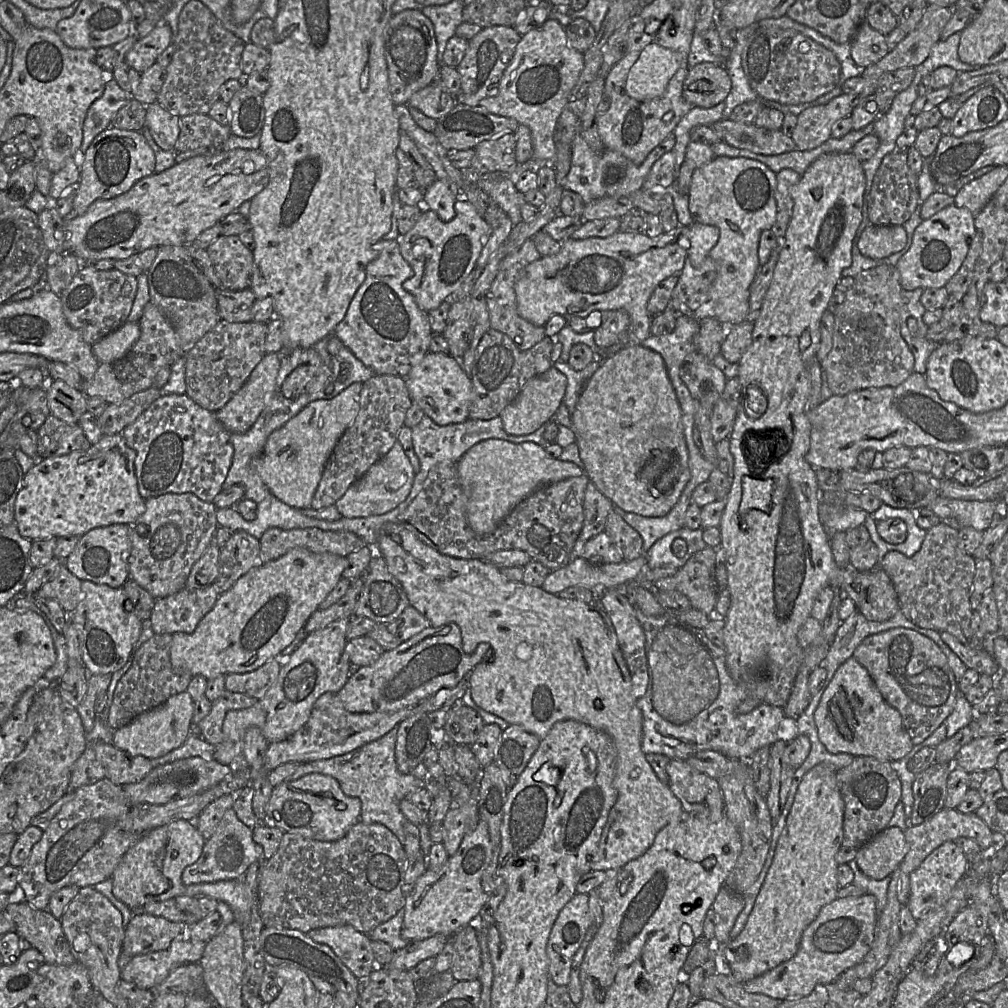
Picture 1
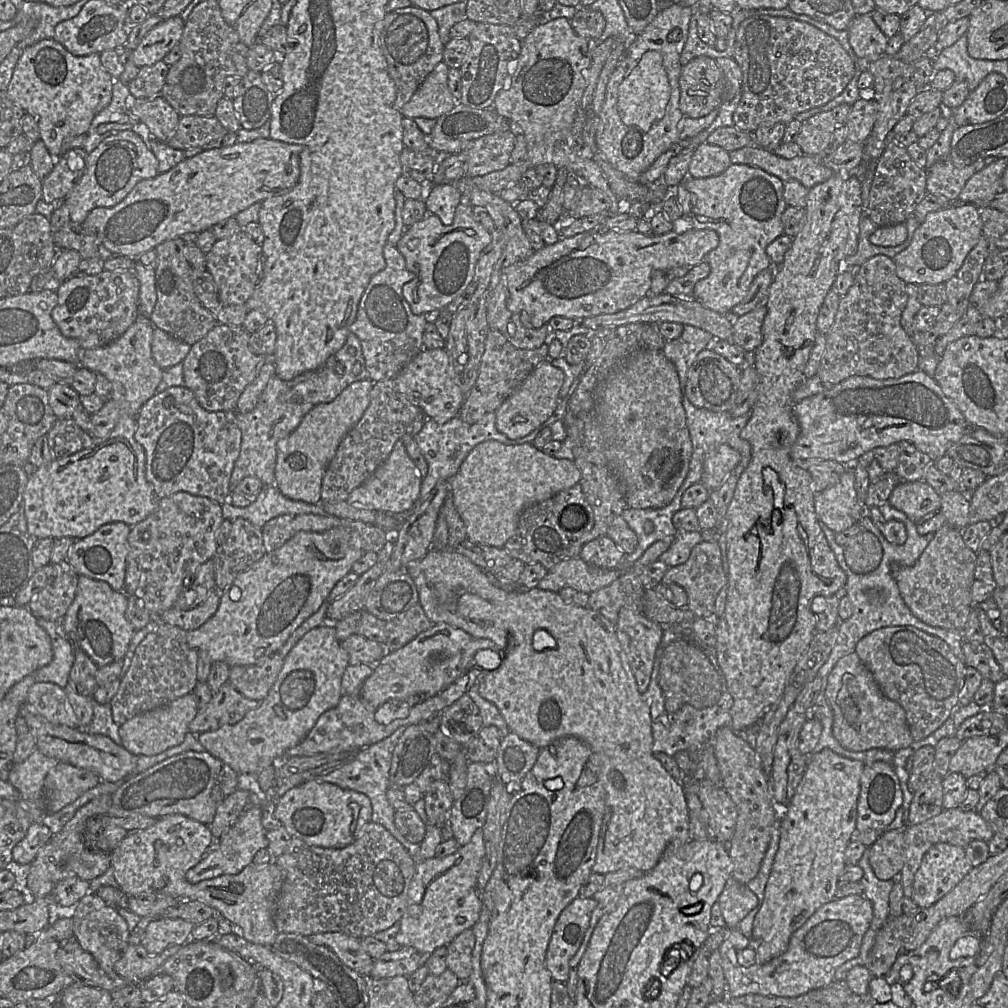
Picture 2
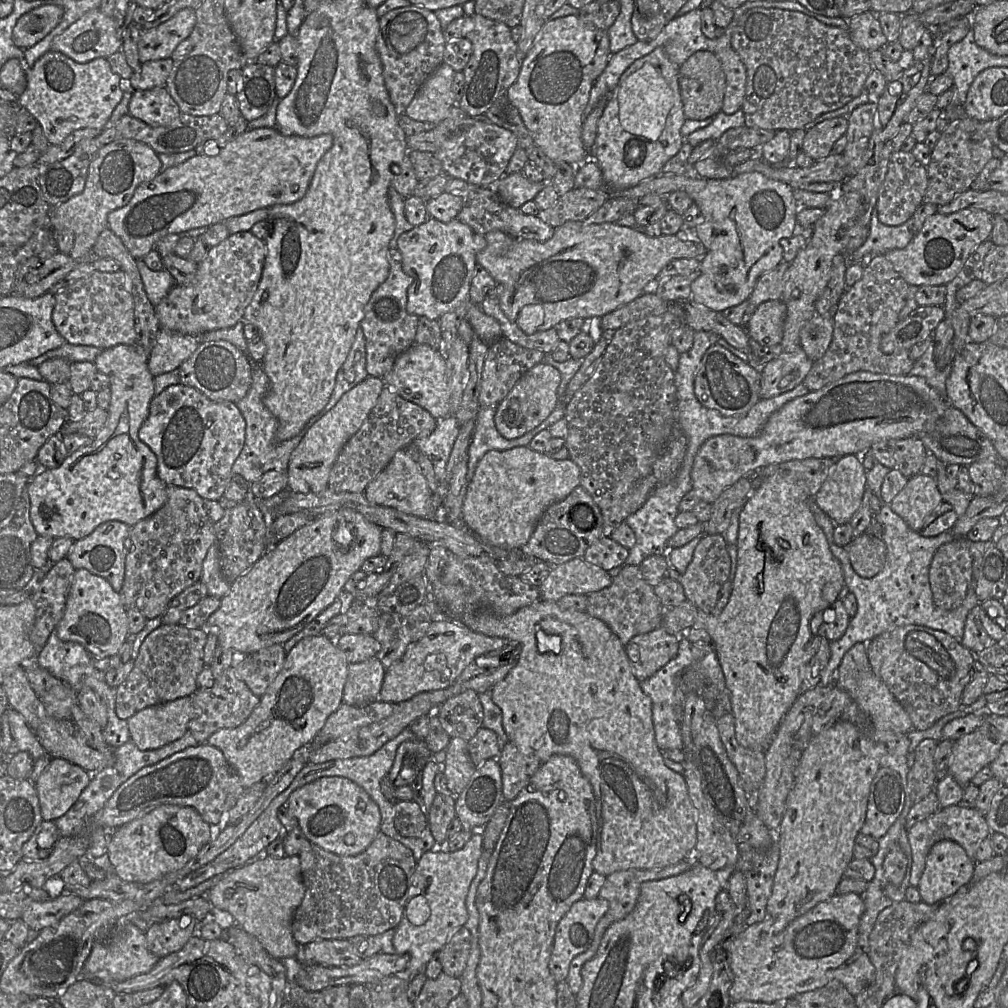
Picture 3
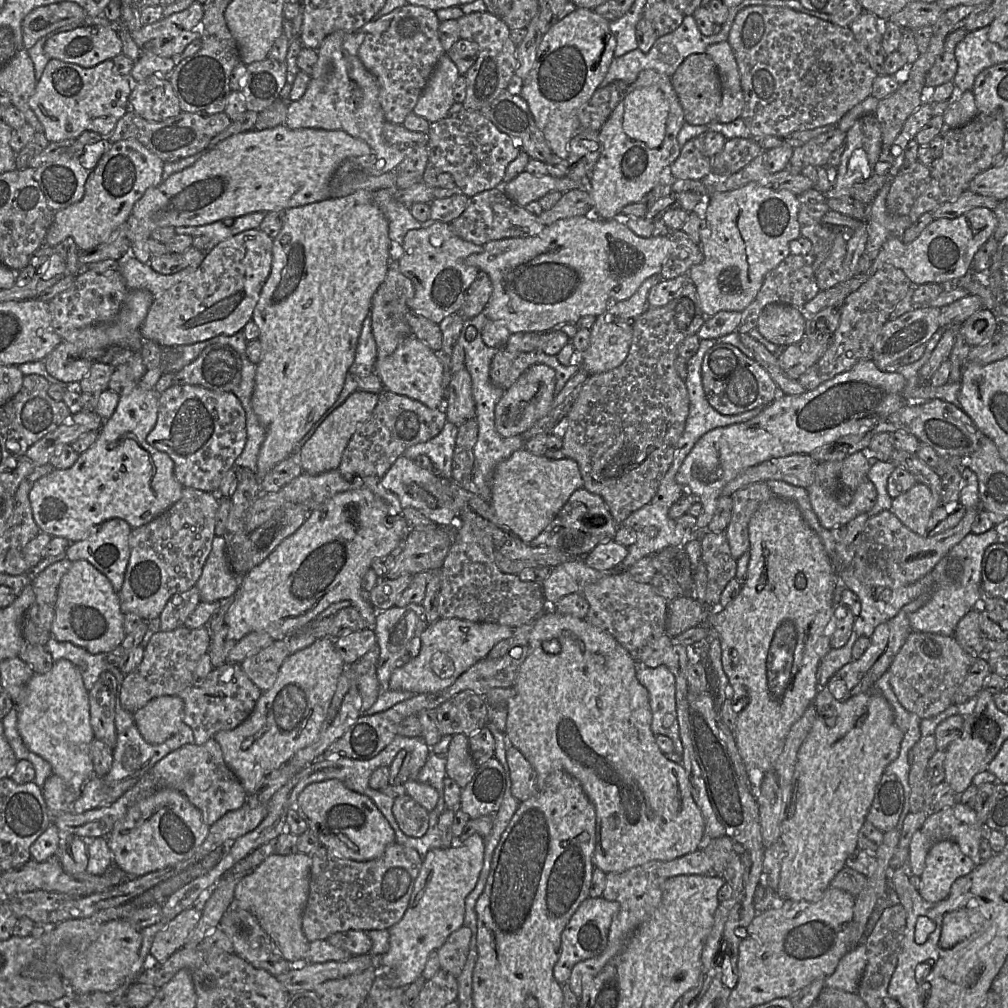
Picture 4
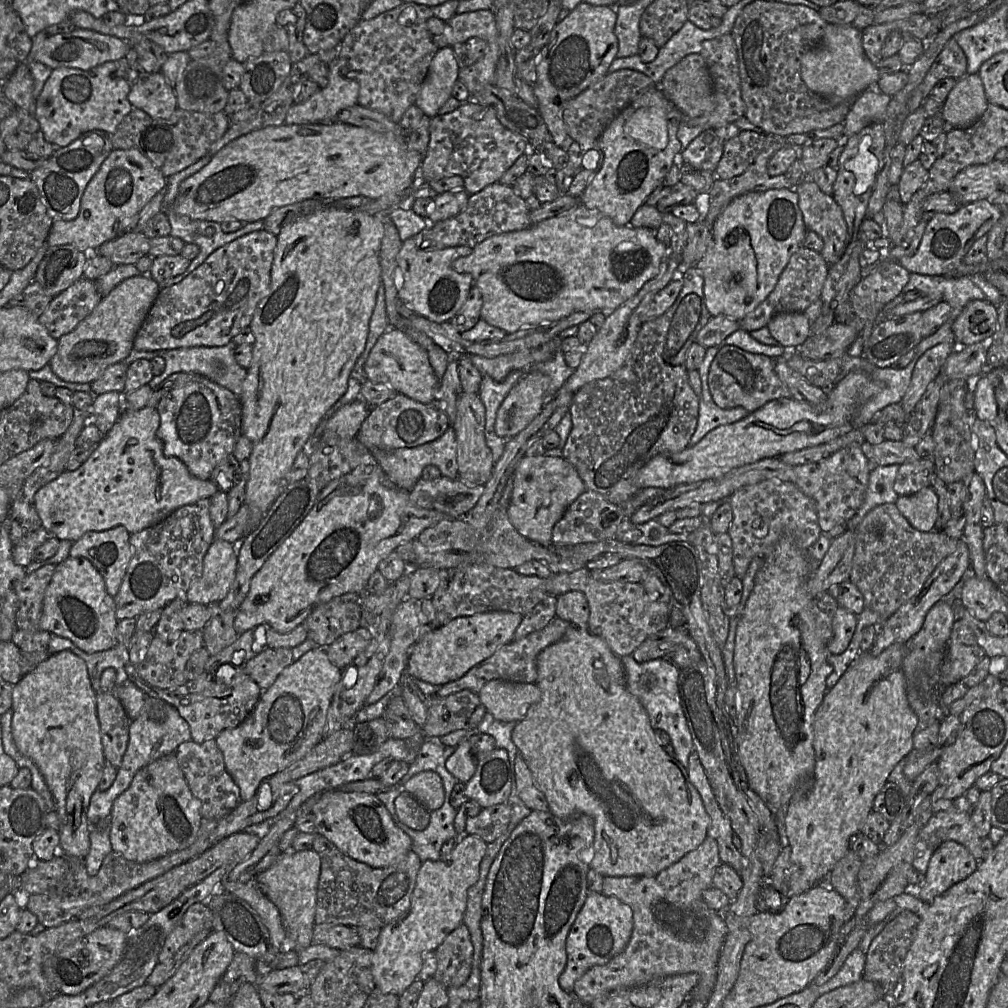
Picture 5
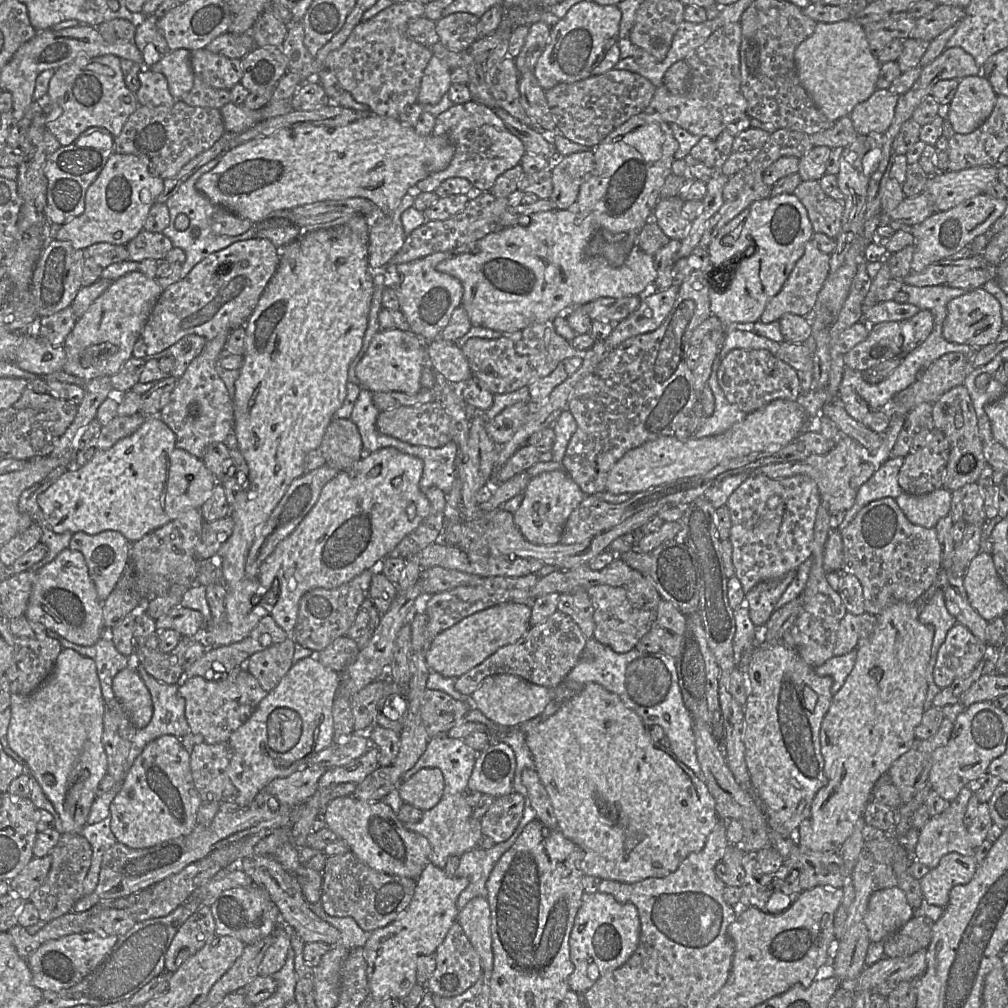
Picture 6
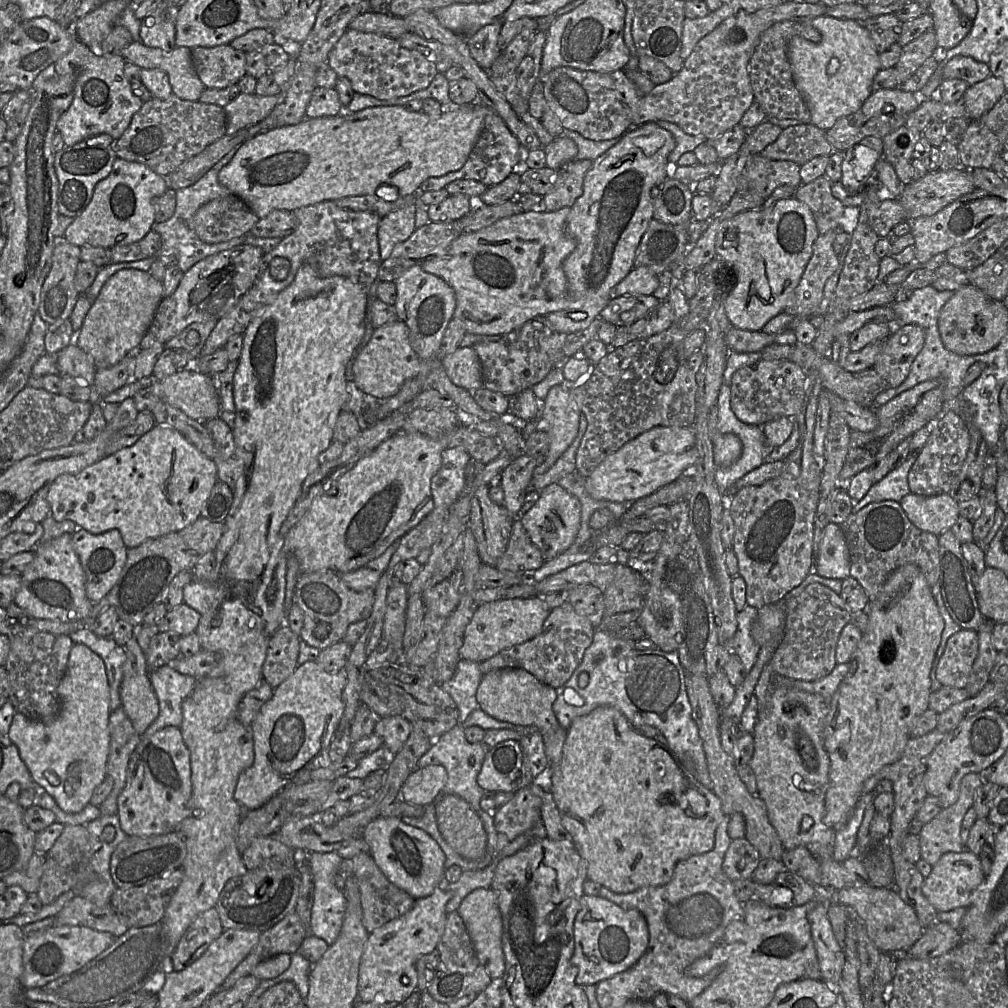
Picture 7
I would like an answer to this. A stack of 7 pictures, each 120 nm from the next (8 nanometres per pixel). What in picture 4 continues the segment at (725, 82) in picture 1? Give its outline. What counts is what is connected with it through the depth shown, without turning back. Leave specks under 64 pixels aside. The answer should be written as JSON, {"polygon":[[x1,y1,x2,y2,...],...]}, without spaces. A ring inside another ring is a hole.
{"polygon":[[706,53,689,55,670,77,670,80,682,106,686,123,709,125,716,121,722,102,722,87,717,66,710,56]]}

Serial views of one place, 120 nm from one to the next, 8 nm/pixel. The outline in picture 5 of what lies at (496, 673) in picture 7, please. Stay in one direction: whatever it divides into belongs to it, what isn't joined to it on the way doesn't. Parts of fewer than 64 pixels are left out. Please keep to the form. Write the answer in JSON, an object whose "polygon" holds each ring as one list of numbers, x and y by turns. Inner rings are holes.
{"polygon":[[491,680,482,687,478,696,495,719,518,722,529,706,540,700,541,691,535,683]]}

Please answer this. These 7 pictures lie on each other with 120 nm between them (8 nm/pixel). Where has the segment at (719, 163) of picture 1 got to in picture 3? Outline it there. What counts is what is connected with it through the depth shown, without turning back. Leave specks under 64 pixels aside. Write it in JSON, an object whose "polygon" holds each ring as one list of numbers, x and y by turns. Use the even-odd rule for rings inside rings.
{"polygon":[[587,159,576,166,574,188,606,189,610,197,626,197,639,200,648,194,667,197,674,191,686,192,700,209,701,222,695,227,696,239,703,244,706,253,700,260,701,274,691,284,689,300,705,307,722,312,747,300,759,277,774,269,783,261,783,248,780,239,788,238,798,232,796,213,799,205,794,199,793,188,784,182,770,179,759,172,747,172,726,179,709,179,697,176,693,172,685,175,659,174,643,180,638,185,622,191,609,190,604,183,602,171,593,159]]}

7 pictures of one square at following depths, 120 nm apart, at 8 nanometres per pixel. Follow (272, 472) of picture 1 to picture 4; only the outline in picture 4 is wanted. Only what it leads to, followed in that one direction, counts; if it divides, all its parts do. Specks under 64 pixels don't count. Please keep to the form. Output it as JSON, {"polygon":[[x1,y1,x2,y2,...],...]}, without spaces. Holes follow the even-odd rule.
{"polygon":[[358,389,350,394,338,408,331,412,299,452,303,473,318,475,330,470,337,470,349,441,358,426,370,418,378,400,379,394]]}

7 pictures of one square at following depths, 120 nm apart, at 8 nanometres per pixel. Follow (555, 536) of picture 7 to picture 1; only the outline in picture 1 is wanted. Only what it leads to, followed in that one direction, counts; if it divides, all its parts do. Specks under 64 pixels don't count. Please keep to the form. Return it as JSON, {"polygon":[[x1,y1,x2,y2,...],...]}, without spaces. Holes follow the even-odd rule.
{"polygon":[[501,439,483,440,471,447,457,463,458,477,466,497,469,526,479,536,493,533,510,512,538,488,584,475,575,463,550,457,545,448,533,443,512,443]]}

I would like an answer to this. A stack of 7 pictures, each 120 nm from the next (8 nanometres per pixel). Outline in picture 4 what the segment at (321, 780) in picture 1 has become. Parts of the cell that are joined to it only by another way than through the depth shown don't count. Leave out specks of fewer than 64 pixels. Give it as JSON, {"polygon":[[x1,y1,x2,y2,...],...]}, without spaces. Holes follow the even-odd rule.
{"polygon":[[330,779,330,780,325,780,325,781,309,784,299,794,296,805,295,805,295,809,299,812,301,817,307,822,309,830,312,831,318,837,321,844,342,858,359,861,359,862,375,860,383,855,388,845,396,842,395,833,392,827,390,826,386,818,383,816,383,814,379,811,377,806,374,804,374,802,369,797,348,789,341,781,337,779]]}

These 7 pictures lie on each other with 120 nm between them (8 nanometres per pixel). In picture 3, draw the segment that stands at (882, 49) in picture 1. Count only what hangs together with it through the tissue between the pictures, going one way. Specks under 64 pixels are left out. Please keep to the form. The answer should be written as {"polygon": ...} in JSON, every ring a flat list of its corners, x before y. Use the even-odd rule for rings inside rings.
{"polygon":[[871,10,854,16,848,22,851,40,862,50,870,53,888,44,878,21,878,15]]}

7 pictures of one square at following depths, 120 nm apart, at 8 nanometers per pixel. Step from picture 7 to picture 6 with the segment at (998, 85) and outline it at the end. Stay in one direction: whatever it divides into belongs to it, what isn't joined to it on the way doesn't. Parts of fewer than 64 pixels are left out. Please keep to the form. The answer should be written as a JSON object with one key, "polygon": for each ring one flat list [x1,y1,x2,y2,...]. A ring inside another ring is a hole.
{"polygon":[[983,75,959,80,956,93,944,109,944,116,955,133,968,134,979,127,991,114,997,95]]}

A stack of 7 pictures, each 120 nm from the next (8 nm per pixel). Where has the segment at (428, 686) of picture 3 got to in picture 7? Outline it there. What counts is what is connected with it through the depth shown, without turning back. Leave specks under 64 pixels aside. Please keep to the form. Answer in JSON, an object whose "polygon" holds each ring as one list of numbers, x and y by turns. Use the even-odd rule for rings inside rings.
{"polygon":[[540,596,503,598,479,605,465,629,460,659,481,663,504,649,536,637,551,611]]}

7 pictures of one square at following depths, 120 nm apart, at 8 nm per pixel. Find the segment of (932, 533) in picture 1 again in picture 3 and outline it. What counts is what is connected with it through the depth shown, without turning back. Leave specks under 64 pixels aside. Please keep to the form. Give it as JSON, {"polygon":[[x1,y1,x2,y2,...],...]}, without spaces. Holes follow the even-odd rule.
{"polygon":[[957,537,935,552,929,583,934,604,943,610,954,610,964,601,973,579,973,558,967,537]]}

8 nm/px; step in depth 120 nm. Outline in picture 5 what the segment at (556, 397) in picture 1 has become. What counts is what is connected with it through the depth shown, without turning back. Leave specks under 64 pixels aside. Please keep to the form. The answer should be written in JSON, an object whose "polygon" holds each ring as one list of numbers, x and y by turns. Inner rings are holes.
{"polygon":[[527,371,509,391,495,419,495,433,511,439,525,429,541,412,549,377,537,371]]}

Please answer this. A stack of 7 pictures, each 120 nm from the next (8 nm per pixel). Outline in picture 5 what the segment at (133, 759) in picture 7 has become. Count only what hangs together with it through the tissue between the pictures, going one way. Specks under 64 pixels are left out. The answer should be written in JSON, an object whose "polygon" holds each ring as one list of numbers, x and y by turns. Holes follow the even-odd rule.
{"polygon":[[175,753,165,755,141,768,129,787,114,801,109,817,112,850,125,859,145,863,190,846,201,827,201,801,193,796]]}

